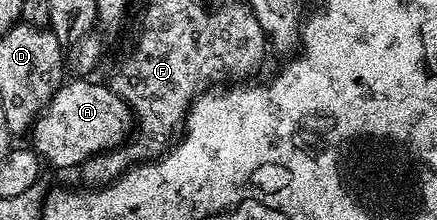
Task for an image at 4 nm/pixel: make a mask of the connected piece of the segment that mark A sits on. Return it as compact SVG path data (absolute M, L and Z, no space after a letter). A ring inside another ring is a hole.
M68 80L57 88L46 108L36 118L30 131L31 149L45 163L60 170L79 168L91 154L113 150L129 137L134 126L131 108L119 98L111 85L92 80ZM76 81L76 82L72 82Z

